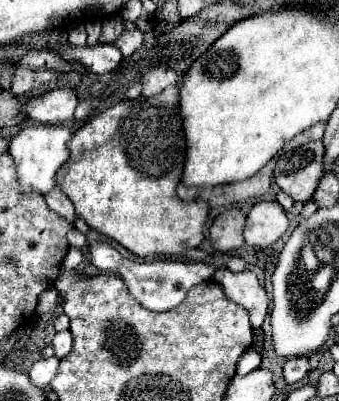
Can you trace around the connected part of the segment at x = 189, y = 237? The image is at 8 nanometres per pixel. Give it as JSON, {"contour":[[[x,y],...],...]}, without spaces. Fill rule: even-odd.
{"contour":[[[178,86],[166,88],[152,98],[124,100],[88,120],[74,132],[68,142],[70,158],[56,172],[56,186],[72,200],[76,214],[96,232],[120,242],[134,256],[178,256],[188,248],[196,248],[204,240],[204,222],[208,216],[208,204],[182,202],[176,198],[176,186],[182,176],[186,144],[180,114],[176,110]]]}

